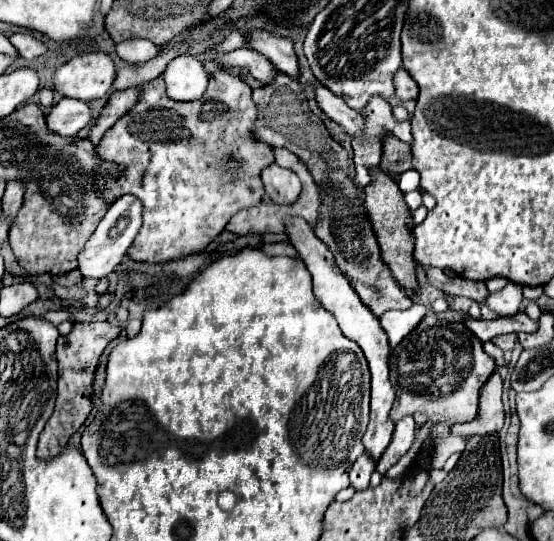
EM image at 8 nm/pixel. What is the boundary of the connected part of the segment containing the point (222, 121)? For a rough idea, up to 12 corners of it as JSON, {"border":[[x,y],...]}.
{"border":[[213,72],[193,102],[161,78],[103,134],[103,200],[133,194],[127,250],[201,252],[263,200],[251,88]]}

